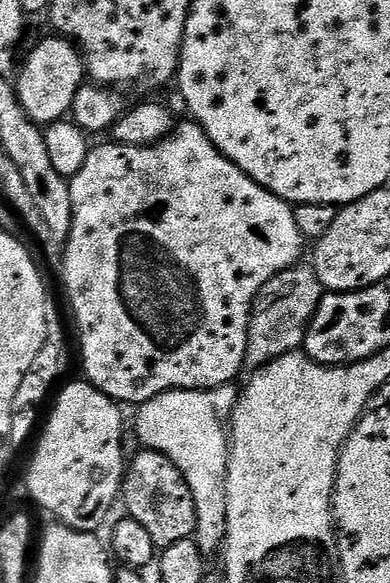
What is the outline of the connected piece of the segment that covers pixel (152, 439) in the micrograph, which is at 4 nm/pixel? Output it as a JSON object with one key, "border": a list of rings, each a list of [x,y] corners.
{"border":[[[235,384],[219,385],[217,389],[174,389],[163,393],[146,404],[139,406],[136,417],[136,433],[140,436],[140,445],[145,449],[153,449],[165,453],[182,471],[182,479],[186,479],[186,487],[190,487],[190,495],[194,495],[194,515],[196,531],[194,540],[205,555],[219,554],[224,548],[226,539],[226,479],[228,478],[228,447],[230,429],[226,422],[236,408],[238,389]]]}

